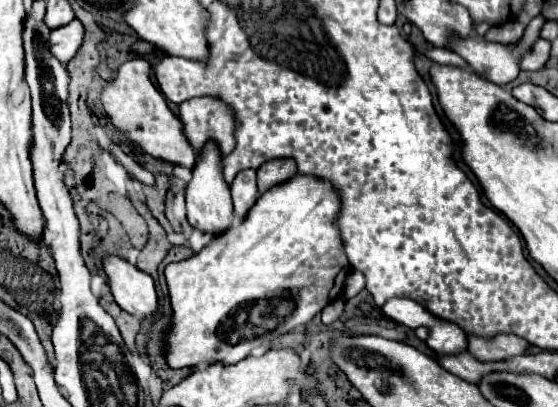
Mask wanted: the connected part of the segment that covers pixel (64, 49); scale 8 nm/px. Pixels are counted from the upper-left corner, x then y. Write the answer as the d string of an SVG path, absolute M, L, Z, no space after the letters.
M72 20L56 30L52 30L50 34L50 48L52 54L60 60L60 62L68 62L84 44L84 26L78 20Z

